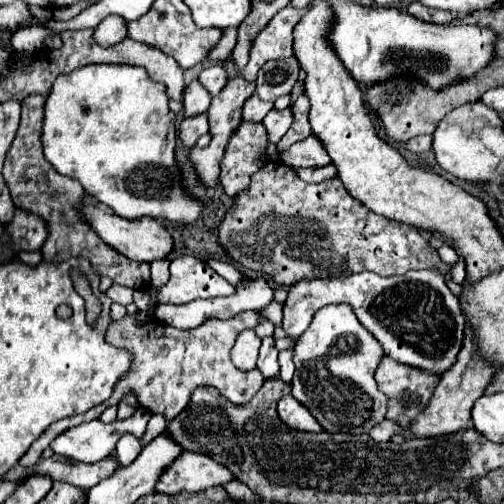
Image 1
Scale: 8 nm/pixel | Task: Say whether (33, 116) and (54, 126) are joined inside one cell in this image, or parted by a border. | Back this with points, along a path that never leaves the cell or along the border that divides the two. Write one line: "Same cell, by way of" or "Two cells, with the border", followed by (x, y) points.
Two cells, with the border (46, 97), (44, 126), (41, 136), (43, 154), (53, 165), (53, 168), (59, 171), (59, 174), (78, 180), (83, 185), (86, 195)

